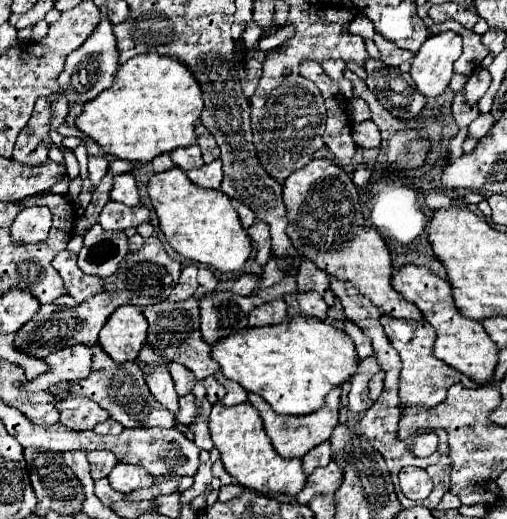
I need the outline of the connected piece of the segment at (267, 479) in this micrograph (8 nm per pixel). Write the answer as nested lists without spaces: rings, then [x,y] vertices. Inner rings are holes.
[[[221,402],[213,404],[211,416],[209,416],[209,430],[211,430],[211,440],[215,448],[221,452],[221,462],[225,470],[243,488],[255,490],[263,496],[285,494],[289,498],[295,498],[305,486],[307,476],[301,468],[301,460],[299,458],[285,460],[273,450],[271,440],[263,430],[261,416],[249,402],[243,402],[233,408],[223,406]]]

